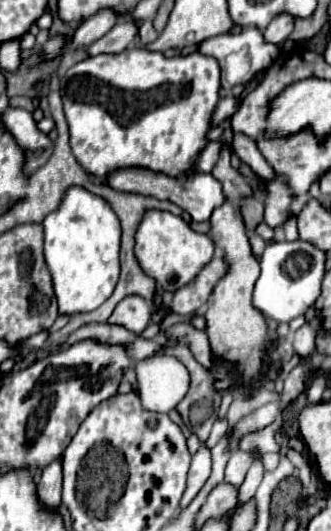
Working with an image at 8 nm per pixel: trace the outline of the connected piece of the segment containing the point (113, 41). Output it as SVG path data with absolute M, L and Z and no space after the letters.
M118 20L116 26L104 34L100 40L92 42L90 46L84 48L88 56L98 56L98 54L120 54L128 46L132 46L134 36L138 34L138 28L130 20Z

